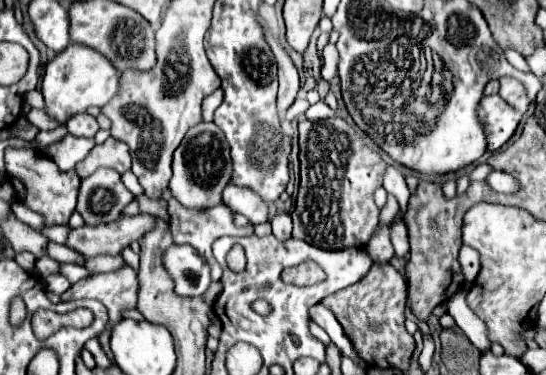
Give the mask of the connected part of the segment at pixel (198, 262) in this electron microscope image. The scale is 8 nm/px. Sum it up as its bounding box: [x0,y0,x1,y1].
[164,244,212,296]

